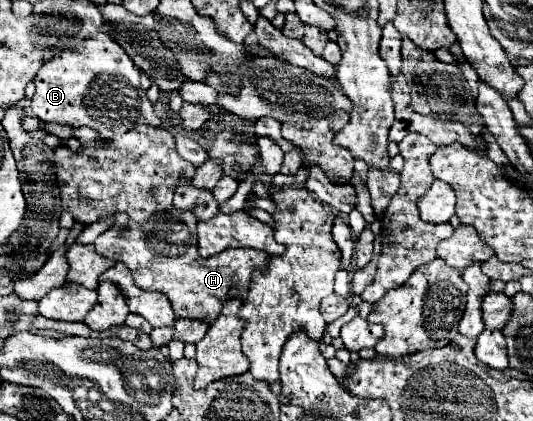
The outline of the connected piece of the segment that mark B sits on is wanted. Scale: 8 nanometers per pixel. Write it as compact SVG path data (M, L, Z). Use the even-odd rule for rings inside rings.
M105 32L85 38L75 48L55 54L55 58L41 66L35 76L31 108L41 122L57 122L71 128L89 126L101 134L125 134L137 124L161 124L139 84L139 70L135 70L125 50Z

